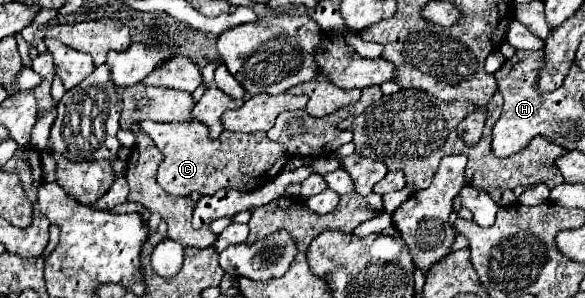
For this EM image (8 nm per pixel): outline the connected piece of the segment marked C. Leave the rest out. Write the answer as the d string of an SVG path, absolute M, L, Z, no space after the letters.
M146 120L138 126L166 154L164 166L158 170L158 184L174 196L188 196L194 190L212 196L222 188L252 192L272 182L284 170L290 158L284 146L272 142L266 132L222 132L218 138L210 138L208 128L196 120L178 124L160 124Z

